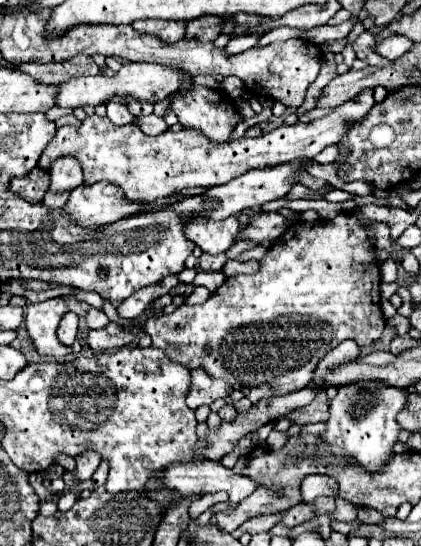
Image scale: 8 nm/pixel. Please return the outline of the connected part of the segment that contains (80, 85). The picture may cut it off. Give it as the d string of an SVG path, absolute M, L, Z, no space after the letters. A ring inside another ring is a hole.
M124 62L124 66L114 74L114 76L78 76L72 80L66 80L64 84L58 84L58 94L56 94L56 106L60 108L86 108L86 106L100 106L108 104L112 98L114 100L126 100L126 96L140 100L140 102L150 102L156 104L170 96L172 92L178 90L178 86L188 80L190 76L184 74L182 70L170 70L158 64L144 64L144 62Z

